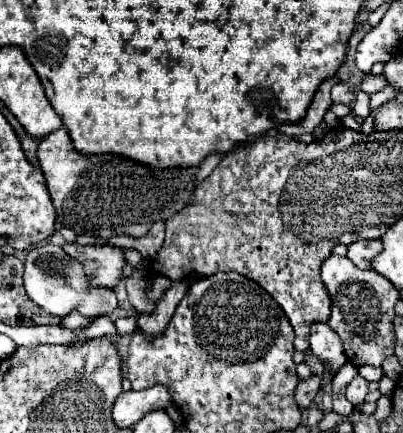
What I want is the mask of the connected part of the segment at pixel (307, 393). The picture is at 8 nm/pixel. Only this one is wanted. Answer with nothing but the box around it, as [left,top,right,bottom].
[295,376,319,408]

